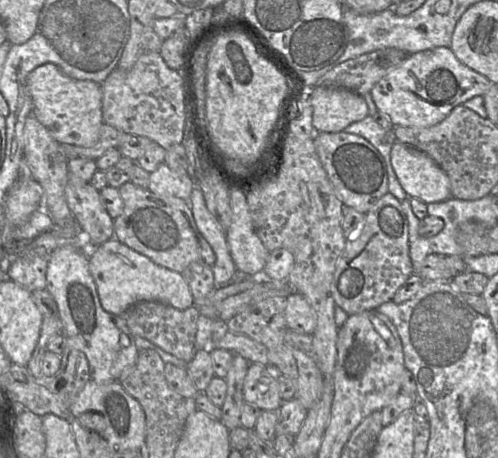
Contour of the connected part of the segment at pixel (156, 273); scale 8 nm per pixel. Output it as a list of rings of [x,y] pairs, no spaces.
[[[115,238],[92,247],[87,257],[101,306],[112,315],[118,316],[141,301],[157,301],[179,310],[194,306],[193,296],[182,273],[155,264]]]

